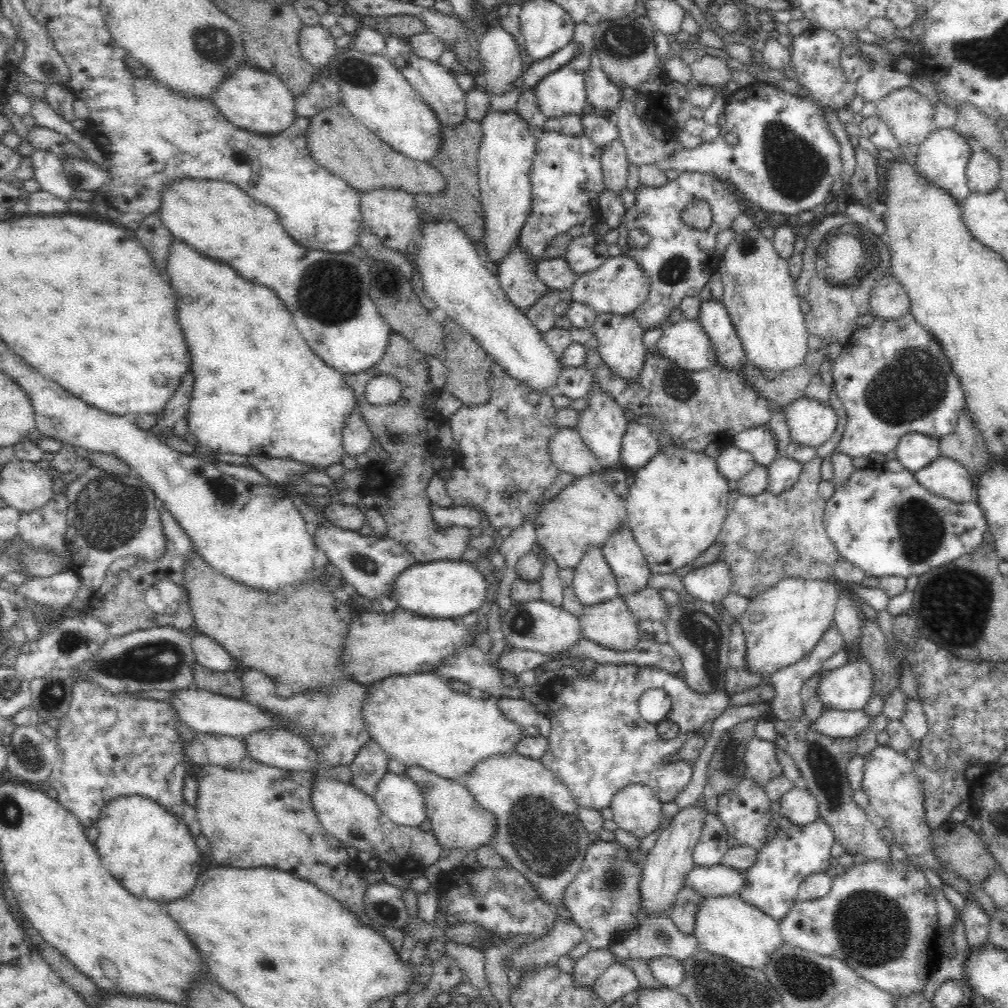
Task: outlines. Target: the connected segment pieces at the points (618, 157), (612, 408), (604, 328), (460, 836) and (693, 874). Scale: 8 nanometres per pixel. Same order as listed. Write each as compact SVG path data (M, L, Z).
M619 137L602 147L600 161L606 189L620 195L627 188L630 163Z
M593 383L586 400L590 406L579 412L576 428L585 445L594 453L601 470L616 469L621 464L621 440L630 422L624 417L623 408L596 383Z
M597 313L590 329L593 334L593 345L610 370L626 380L636 380L640 376L640 370L644 364L644 352L646 352L647 346L643 343L646 328L640 326L634 313Z
M419 766L407 767L404 773L419 786L424 797L426 818L440 845L437 862L422 870L430 883L438 885L448 873L462 866L462 860L470 851L476 852L481 846L491 845L497 827L496 817L477 804L470 791L458 781L442 778Z
M722 863L712 866L695 866L686 875L685 886L690 886L705 898L738 895L746 886L746 876Z

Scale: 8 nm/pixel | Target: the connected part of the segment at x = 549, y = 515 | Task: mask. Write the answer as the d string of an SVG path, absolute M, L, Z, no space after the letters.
M594 473L574 479L566 485L555 499L548 501L535 518L537 544L544 548L560 569L578 566L588 547L600 547L608 537L628 525L628 511L621 499L606 484L602 473Z

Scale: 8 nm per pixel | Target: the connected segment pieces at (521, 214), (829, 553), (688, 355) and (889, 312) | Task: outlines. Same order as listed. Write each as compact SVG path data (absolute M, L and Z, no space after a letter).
M488 108L488 112L484 114L480 124L483 138L478 152L479 172L477 174L480 175L481 202L485 219L485 248L489 254L488 261L494 264L513 250L514 244L518 242L520 228L524 226L525 220L530 216L530 210L532 210L530 175L536 155L536 144L538 144L538 138L542 136L543 129L532 129L530 124L524 123L515 108L508 110Z
M814 457L802 465L799 481L782 494L772 494L767 490L760 494L742 494L738 490L729 492L727 515L712 544L719 546L716 561L726 563L730 567L730 588L728 594L739 594L748 600L774 586L783 578L804 578L810 580L836 581L836 564L844 560L834 543L830 540L824 524L825 504L818 494L821 459Z
M683 317L682 320L674 324L668 324L663 330L662 336L658 339L656 347L662 356L669 358L684 370L696 372L719 364L715 348L712 346L708 334L706 334L698 320Z
M890 273L876 281L869 305L869 312L884 320L896 320L911 312L909 294Z

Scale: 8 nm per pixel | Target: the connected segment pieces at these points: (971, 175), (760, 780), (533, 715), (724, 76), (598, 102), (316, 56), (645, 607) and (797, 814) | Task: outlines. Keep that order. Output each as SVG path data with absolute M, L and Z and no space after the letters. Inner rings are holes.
M975 148L966 166L966 176L971 192L988 193L998 188L1000 168L996 159Z
M754 738L747 747L745 763L747 774L754 785L764 788L765 784L774 777L784 776L782 767L778 763L780 756L773 742Z
M504 696L497 700L497 705L504 716L513 720L522 730L534 726L540 731L540 736L544 737L548 737L551 732L551 720L528 699L523 699L522 696L517 698Z
M704 54L691 65L692 83L714 86L714 84L726 84L727 82L739 82L742 87L754 83L755 79L746 72L730 73L726 62L722 57Z
M595 63L585 74L585 87L587 104L594 109L610 112L611 118L614 118L622 100L621 91Z
M303 26L300 29L299 45L301 55L317 71L336 56L335 37L322 26Z
M647 586L637 593L626 595L624 600L639 621L658 621L666 624L670 608L658 589Z
M793 787L779 800L779 814L787 818L792 825L807 825L819 818L817 798L808 789Z

